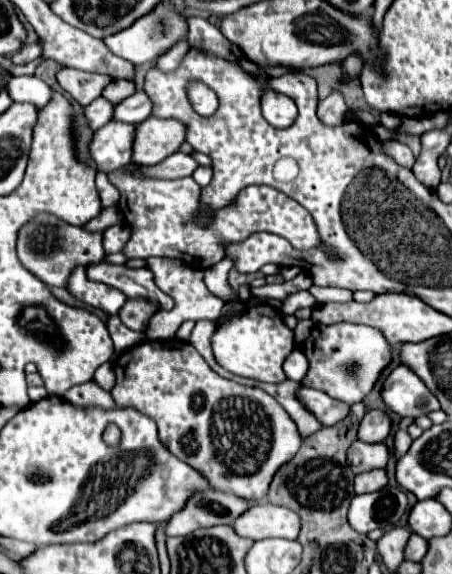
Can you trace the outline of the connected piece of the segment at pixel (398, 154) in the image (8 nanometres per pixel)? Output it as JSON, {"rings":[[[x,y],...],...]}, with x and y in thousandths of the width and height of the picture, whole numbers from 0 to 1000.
{"rings":[[[872,244],[841,247],[841,251],[845,251],[850,268],[858,268],[872,282],[881,282],[881,286],[894,289],[894,293],[912,293],[916,272],[912,272],[912,265],[907,265],[903,254],[894,254],[894,251],[885,251],[885,247],[872,247]]]}

